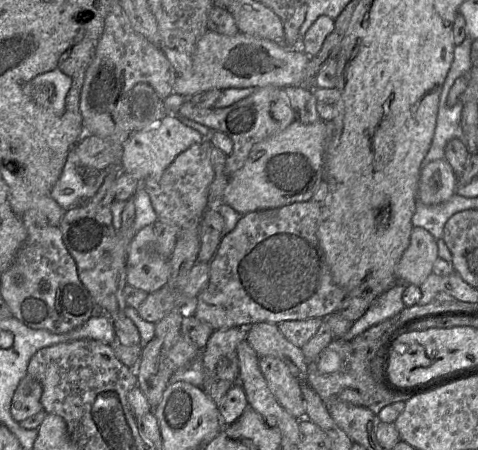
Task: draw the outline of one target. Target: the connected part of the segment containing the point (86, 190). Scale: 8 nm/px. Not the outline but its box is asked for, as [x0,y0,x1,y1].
[49,147,106,210]

